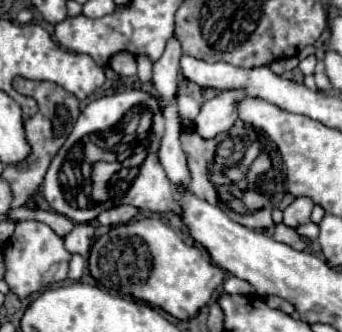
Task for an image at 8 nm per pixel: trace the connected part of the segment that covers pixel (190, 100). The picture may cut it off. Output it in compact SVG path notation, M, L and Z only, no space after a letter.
M179 96L177 106L179 106L179 112L181 112L185 118L189 118L189 120L195 120L195 116L199 114L199 108L201 108L199 100L195 100L193 96Z

